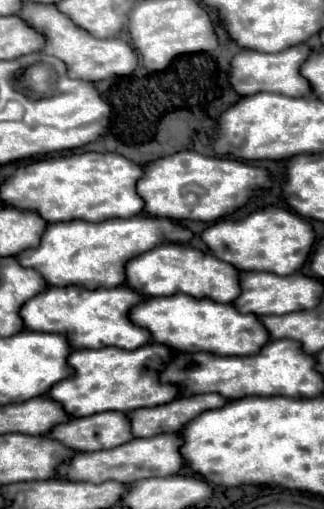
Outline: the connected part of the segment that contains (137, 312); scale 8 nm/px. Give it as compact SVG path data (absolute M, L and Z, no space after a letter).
M174 294L166 298L144 298L144 304L136 304L128 318L134 324L140 324L140 328L148 328L152 332L152 338L156 344L164 344L178 352L216 352L218 356L252 356L256 354L270 338L260 320L252 314L240 314L232 304L218 304L208 298L196 300L188 294Z

